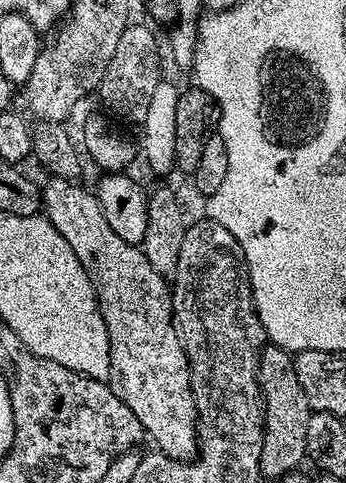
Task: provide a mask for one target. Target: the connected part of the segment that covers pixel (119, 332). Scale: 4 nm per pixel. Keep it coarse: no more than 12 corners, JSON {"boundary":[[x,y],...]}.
{"boundary":[[90,187],[41,188],[105,318],[113,394],[158,451],[196,459],[173,292]]}

